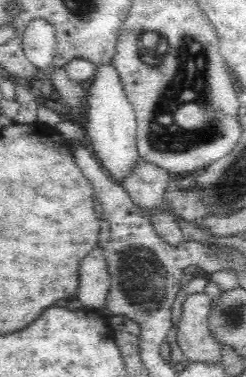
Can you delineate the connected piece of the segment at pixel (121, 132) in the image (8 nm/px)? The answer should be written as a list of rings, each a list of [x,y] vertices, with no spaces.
[[[102,63],[96,71],[96,75],[90,79],[88,87],[88,123],[86,123],[86,135],[88,135],[88,147],[94,151],[94,155],[104,165],[106,173],[116,181],[124,183],[136,169],[140,151],[138,151],[138,121],[134,115],[134,109],[130,101],[126,99],[126,91],[122,87],[120,75],[116,73],[112,63]]]

